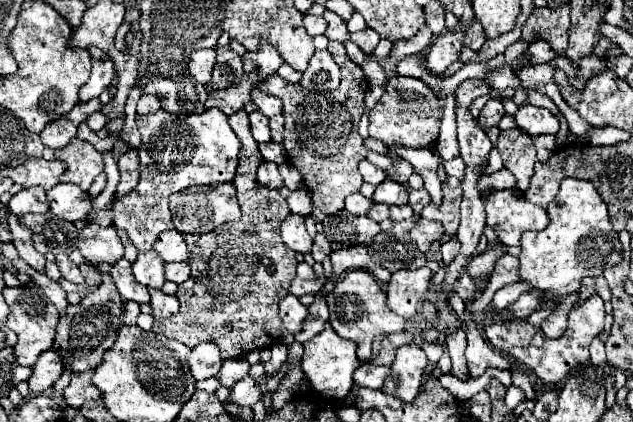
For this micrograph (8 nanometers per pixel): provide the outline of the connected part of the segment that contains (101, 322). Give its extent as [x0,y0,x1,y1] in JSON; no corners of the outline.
[55,276,123,372]

